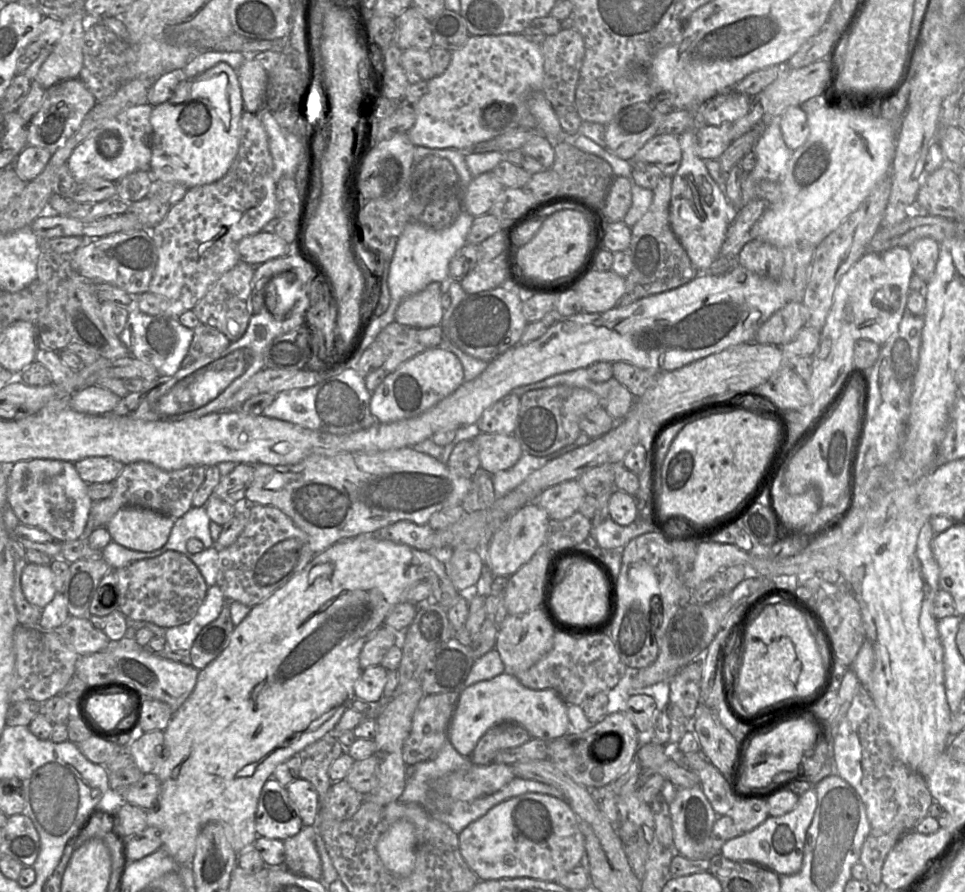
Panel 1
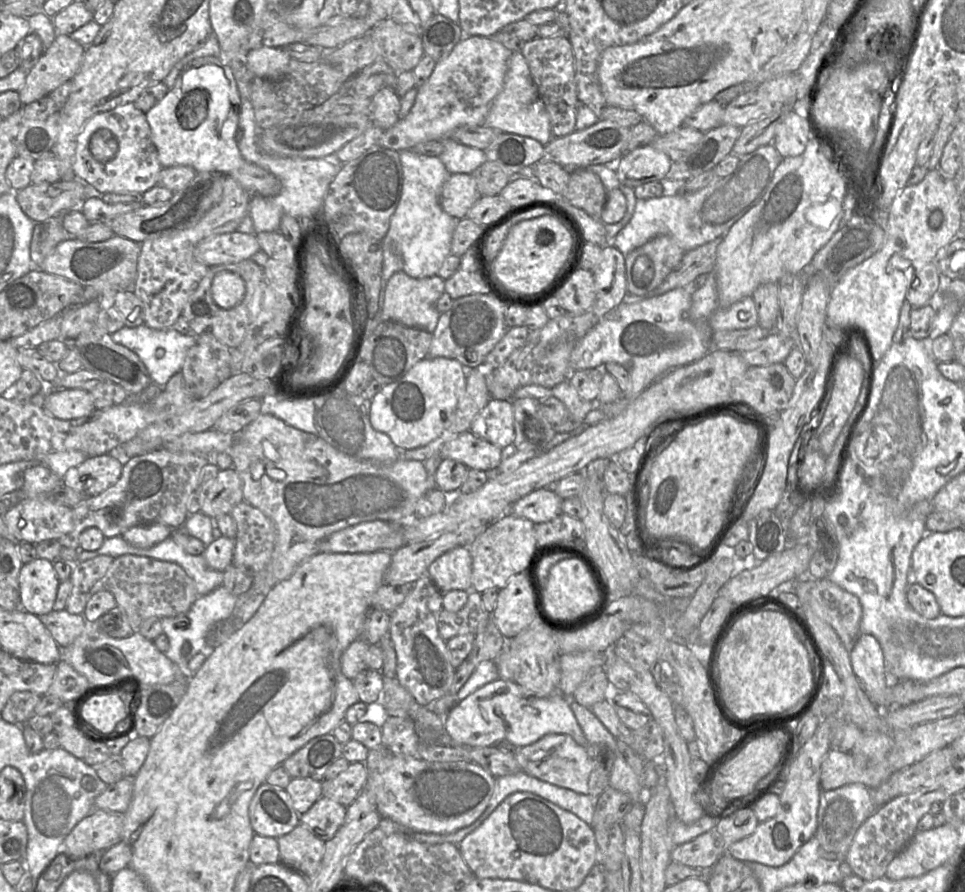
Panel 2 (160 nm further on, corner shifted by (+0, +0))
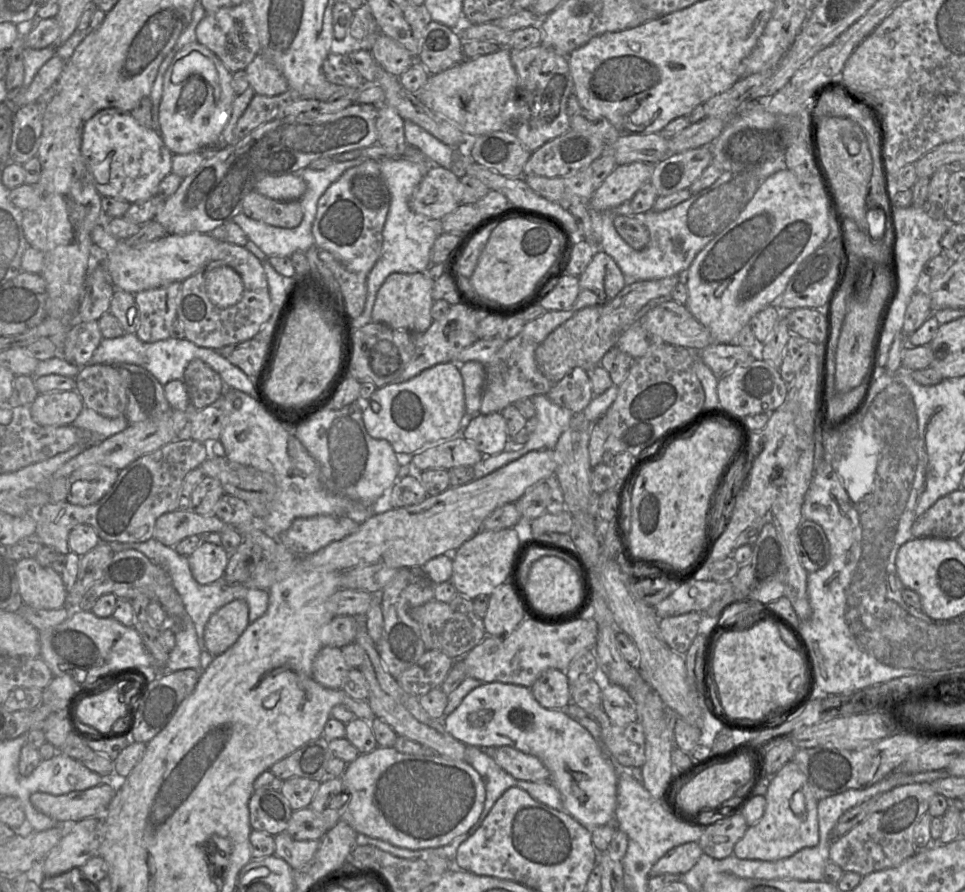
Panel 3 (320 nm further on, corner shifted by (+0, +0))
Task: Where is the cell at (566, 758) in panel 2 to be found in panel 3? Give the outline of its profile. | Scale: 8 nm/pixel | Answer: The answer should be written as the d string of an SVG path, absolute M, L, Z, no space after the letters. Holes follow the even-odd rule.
M511 746L489 750L496 763L507 773L519 780L549 782L550 773L537 757L526 754Z

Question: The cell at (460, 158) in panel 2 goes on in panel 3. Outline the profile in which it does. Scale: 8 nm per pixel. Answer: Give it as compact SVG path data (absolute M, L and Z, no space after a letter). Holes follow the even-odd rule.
M404 120L404 137L408 146L418 149L431 164L444 168L454 165L455 148L410 120Z

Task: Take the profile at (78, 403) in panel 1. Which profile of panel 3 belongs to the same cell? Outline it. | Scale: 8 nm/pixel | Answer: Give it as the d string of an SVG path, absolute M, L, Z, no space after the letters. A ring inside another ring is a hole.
M76 390L39 393L30 404L33 420L43 426L73 424L83 408L83 400Z

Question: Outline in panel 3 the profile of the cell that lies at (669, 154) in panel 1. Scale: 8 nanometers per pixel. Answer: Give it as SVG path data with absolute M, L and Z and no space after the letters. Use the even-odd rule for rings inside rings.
M631 162L618 165L594 191L588 204L592 210L605 211L630 201L651 178L654 164Z

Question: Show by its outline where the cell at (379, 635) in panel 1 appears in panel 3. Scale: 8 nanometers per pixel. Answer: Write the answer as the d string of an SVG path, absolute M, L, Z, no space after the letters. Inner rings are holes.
M323 647L312 663L313 678L329 689L341 689L350 669L338 647Z

